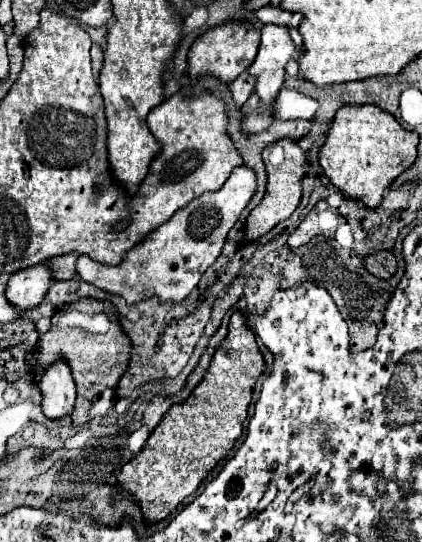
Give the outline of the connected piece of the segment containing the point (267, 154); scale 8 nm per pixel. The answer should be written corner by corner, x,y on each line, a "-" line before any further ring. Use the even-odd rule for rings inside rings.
278,140
270,146
266,146
262,150
262,160
266,166
266,174
268,174
268,182
266,182
266,194
264,200
250,212
248,220
246,220
246,232
244,238
246,242
254,242
260,236
268,234
278,222
286,220
298,206
300,198
302,198
302,188
300,188
300,180
304,176
304,164
306,164
306,154
298,148
298,144
294,140

